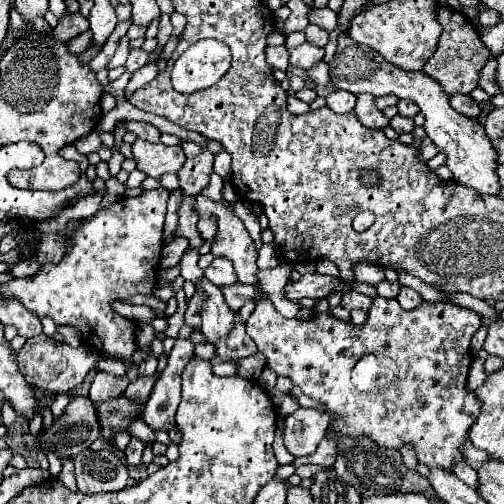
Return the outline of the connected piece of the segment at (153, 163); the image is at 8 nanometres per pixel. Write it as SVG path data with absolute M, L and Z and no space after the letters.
M140 138L132 144L132 154L138 170L154 178L160 178L166 172L178 172L186 160L180 146L164 146L160 142L152 144Z

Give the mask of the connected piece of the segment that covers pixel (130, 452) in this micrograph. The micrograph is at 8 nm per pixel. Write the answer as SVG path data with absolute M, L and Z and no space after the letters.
M132 436L130 444L128 444L126 450L124 450L126 460L128 460L130 466L138 466L138 464L140 464L140 460L142 460L142 450L144 450L144 442L142 442L140 438Z

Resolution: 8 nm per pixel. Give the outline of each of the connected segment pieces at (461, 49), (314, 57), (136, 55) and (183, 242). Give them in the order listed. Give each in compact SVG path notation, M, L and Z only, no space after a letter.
M438 6L436 18L438 18L438 24L442 26L442 34L440 34L434 56L430 56L430 60L424 64L422 72L428 74L430 78L434 78L436 82L440 82L440 86L444 88L444 92L448 96L470 94L478 86L478 72L484 66L490 50L482 44L474 24L462 12L452 10L448 6Z
M308 42L290 50L290 64L302 70L314 68L318 62L322 62L322 58L324 58L324 48L318 48Z
M130 50L124 68L126 68L126 72L134 74L136 70L140 70L146 64L146 60L148 60L148 52L144 52L144 50Z
M175 238L169 244L164 245L159 267L161 269L169 269L178 264L185 250L189 246L189 241L186 238Z

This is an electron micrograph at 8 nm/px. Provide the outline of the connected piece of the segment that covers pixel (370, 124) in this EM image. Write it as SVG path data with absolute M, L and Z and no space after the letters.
M358 94L356 100L356 108L354 108L358 120L366 126L366 128L374 128L374 130L382 130L388 126L388 118L382 114L382 110L378 110L374 106L374 96L370 94Z

